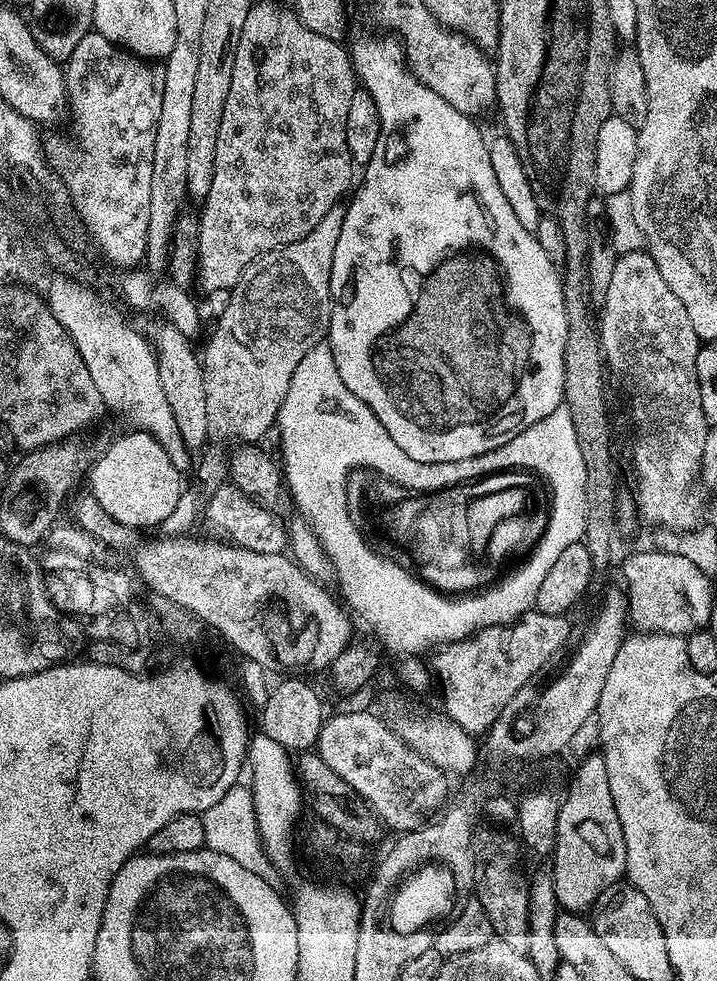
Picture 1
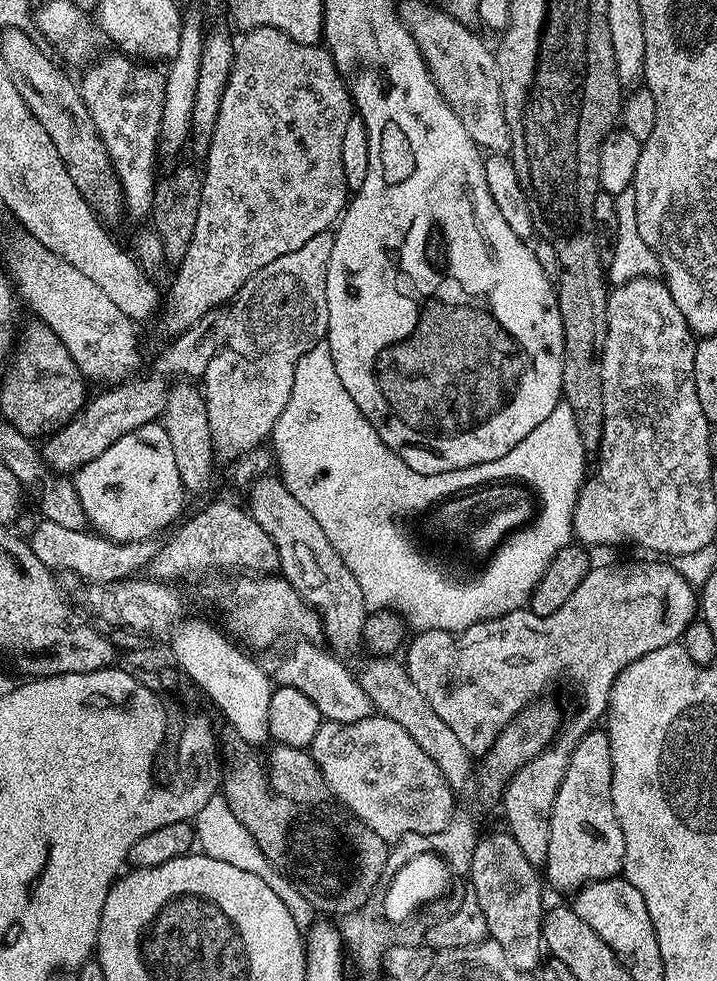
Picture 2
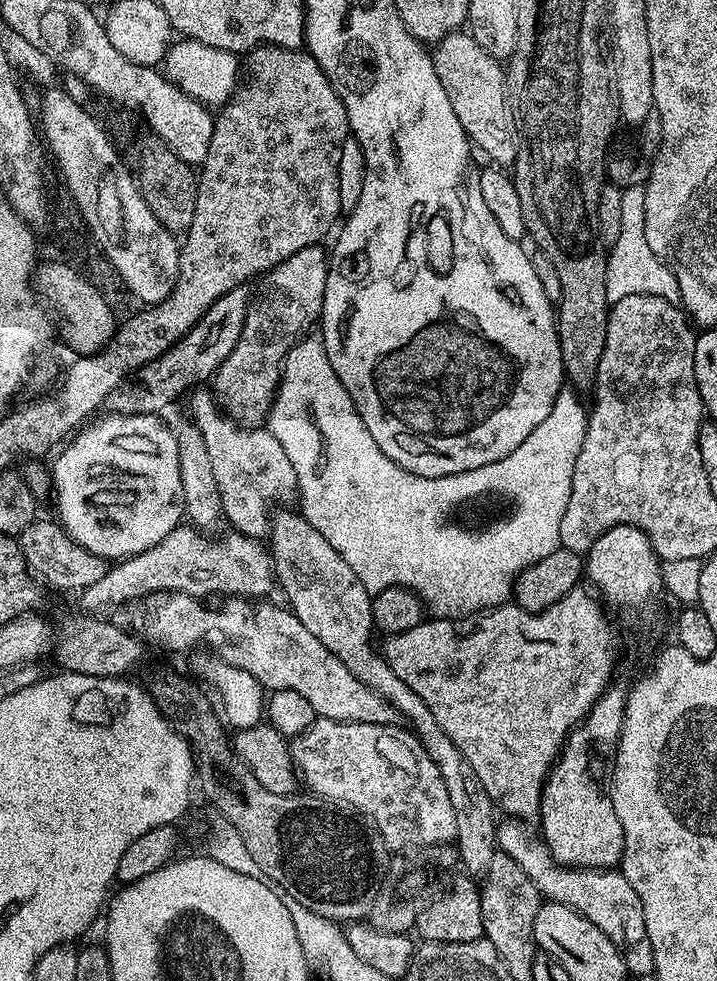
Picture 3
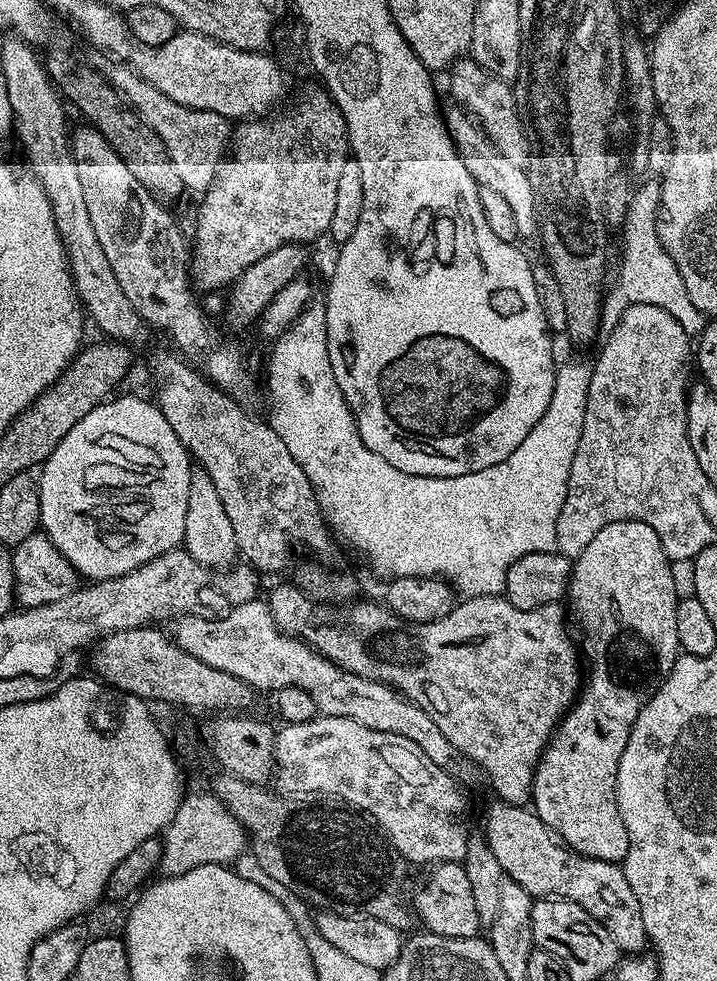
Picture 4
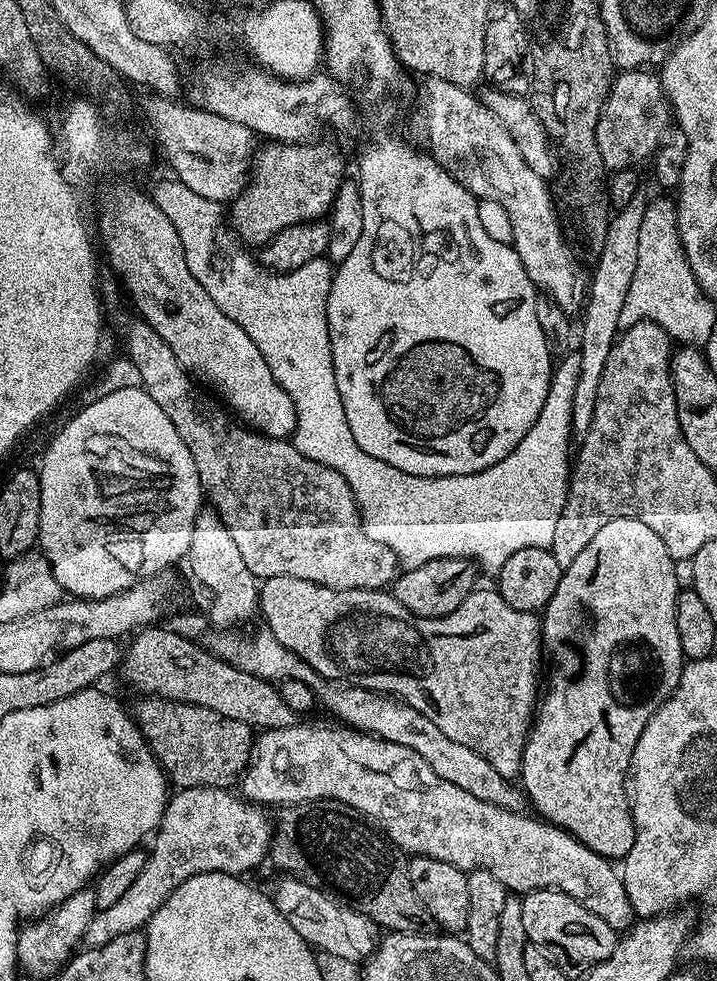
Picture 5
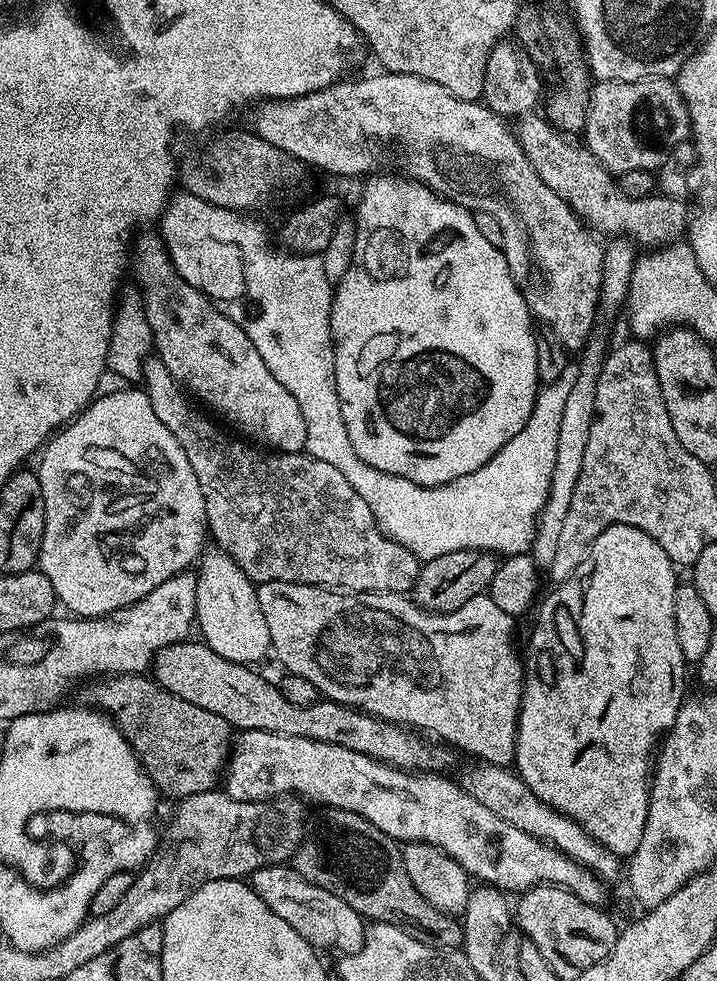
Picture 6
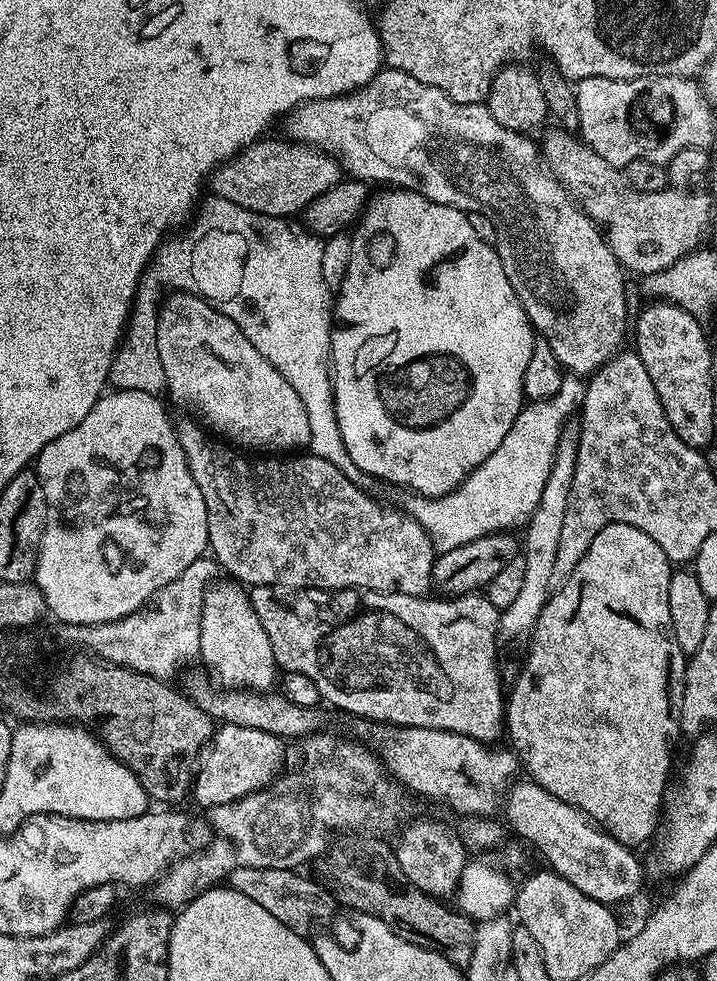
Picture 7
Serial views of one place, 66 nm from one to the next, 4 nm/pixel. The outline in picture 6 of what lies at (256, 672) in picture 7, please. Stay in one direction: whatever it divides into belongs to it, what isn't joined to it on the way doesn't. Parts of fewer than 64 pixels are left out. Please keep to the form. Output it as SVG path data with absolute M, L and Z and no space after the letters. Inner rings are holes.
M213 550L213 552L205 551L203 555L199 557L198 571L196 572L196 624L198 625L199 635L202 637L203 643L210 646L210 650L214 650L214 654L218 654L222 658L226 658L230 662L235 664L247 664L249 666L256 666L256 663L263 658L264 655L269 655L272 643L270 642L270 630L266 626L266 614L262 614L262 606L258 606L258 594L256 593L257 585L253 580L245 574L242 569L236 565L236 561L232 559L230 554L219 550Z

